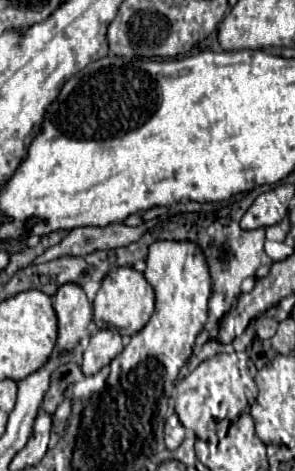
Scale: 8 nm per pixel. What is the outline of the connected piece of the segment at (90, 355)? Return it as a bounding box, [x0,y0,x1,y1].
[83,329,123,375]

